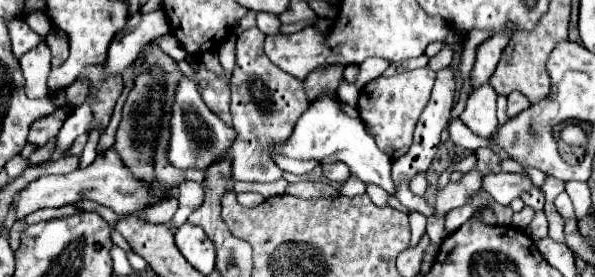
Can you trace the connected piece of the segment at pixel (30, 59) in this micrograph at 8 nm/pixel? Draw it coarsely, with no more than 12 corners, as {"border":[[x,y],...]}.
{"border":[[36,46],[20,58],[28,98],[48,94],[50,50]]}

